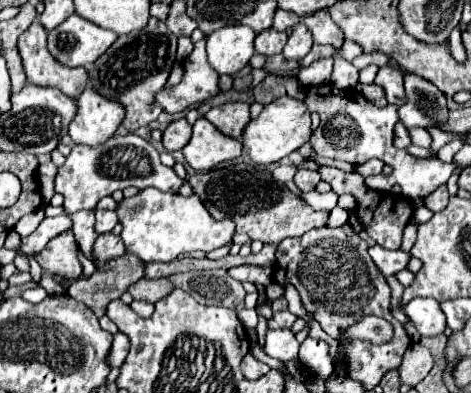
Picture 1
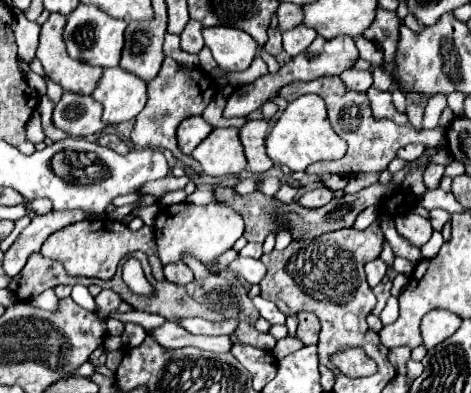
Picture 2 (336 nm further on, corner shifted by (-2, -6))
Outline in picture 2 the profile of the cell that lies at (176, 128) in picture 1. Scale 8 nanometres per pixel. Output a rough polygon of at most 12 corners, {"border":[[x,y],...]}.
{"border":[[202,116],[186,118],[178,126],[178,146],[192,150],[214,128]]}

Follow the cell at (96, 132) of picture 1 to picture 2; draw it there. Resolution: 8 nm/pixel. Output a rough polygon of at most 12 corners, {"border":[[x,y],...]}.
{"border":[[120,66],[106,68],[94,100],[110,126],[146,106],[146,82]]}

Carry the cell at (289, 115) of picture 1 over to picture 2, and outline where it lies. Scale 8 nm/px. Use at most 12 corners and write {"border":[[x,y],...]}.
{"border":[[300,96],[266,138],[292,172],[338,160],[346,142],[320,96]]}

